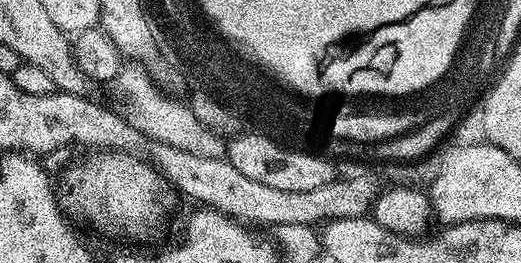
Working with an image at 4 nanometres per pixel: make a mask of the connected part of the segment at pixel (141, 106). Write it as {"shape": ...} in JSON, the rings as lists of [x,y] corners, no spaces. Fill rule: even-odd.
{"shape":[[[124,71],[114,81],[114,87],[120,92],[125,100],[122,116],[149,141],[166,143],[178,151],[188,151],[190,155],[200,155],[202,157],[215,157],[218,151],[223,150],[226,145],[225,138],[219,135],[210,127],[202,127],[194,115],[191,104],[177,99],[175,103],[170,103],[170,96],[162,99],[162,96],[156,97],[150,87],[151,77],[143,71],[129,73]]]}

